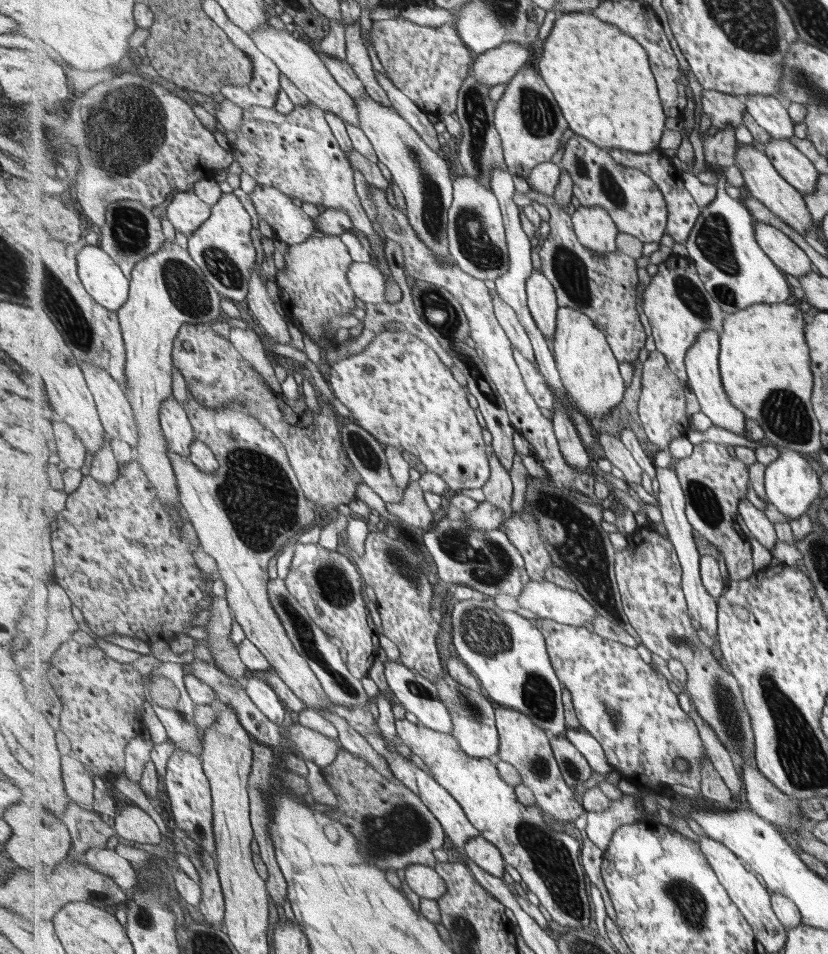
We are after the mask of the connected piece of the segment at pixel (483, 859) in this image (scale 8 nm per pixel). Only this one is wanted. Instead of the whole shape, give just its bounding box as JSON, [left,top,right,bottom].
[466,836,505,879]

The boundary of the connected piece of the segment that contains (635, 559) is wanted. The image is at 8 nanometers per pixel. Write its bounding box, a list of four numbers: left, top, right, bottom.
[615,526,758,766]

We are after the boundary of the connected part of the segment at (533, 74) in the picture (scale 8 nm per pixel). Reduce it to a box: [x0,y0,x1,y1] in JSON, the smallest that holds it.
[495,67,570,179]

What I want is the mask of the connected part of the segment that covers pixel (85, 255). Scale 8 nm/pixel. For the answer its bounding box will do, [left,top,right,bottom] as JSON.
[78,244,130,312]

